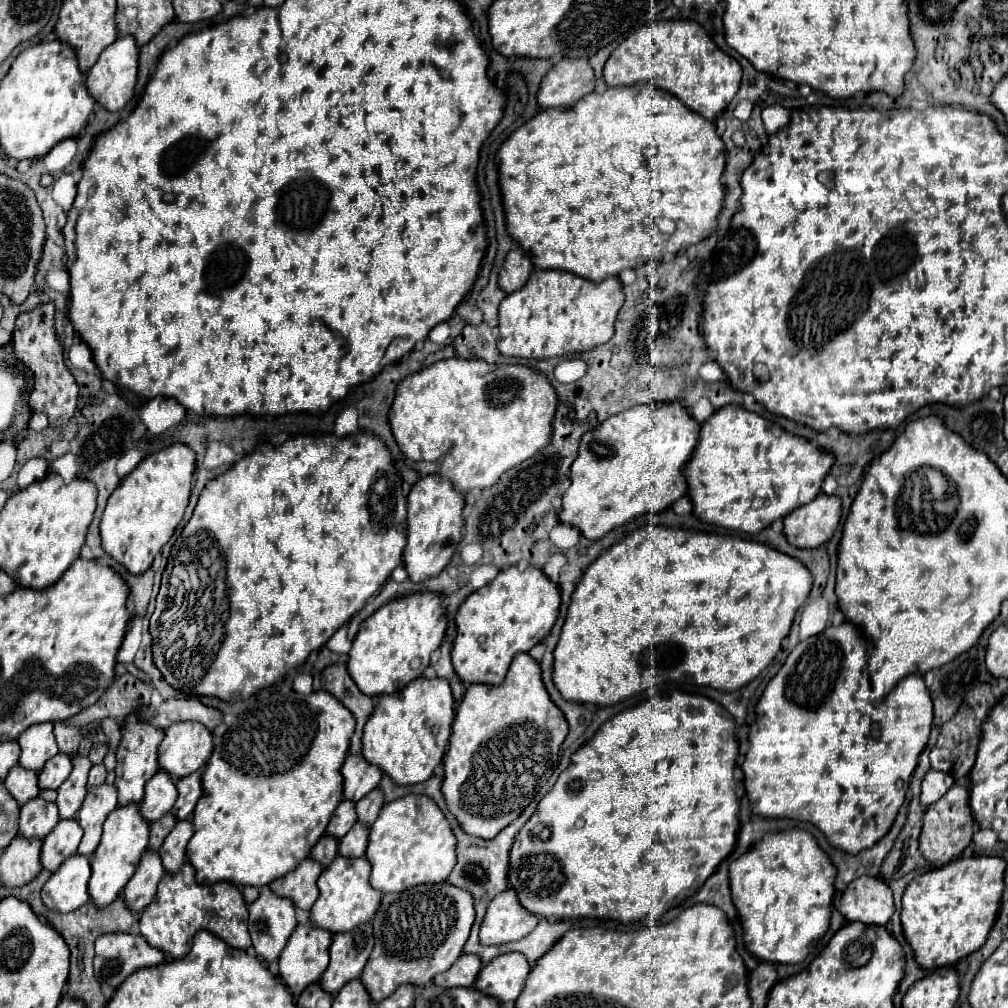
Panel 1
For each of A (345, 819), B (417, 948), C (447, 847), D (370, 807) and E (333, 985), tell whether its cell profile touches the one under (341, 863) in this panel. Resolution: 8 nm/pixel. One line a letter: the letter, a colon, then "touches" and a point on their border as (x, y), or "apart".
A: apart
B: touches (377, 907)
C: touches (369, 876)
D: apart
E: touches (352, 928)

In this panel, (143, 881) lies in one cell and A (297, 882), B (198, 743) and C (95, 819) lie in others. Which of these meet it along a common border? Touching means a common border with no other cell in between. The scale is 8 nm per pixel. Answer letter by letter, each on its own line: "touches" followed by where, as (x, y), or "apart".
A: apart
B: apart
C: apart

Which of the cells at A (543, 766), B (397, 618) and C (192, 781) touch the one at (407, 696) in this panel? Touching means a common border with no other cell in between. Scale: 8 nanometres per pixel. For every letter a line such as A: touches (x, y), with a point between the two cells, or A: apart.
A: touches (450, 735)
B: touches (402, 688)
C: apart

